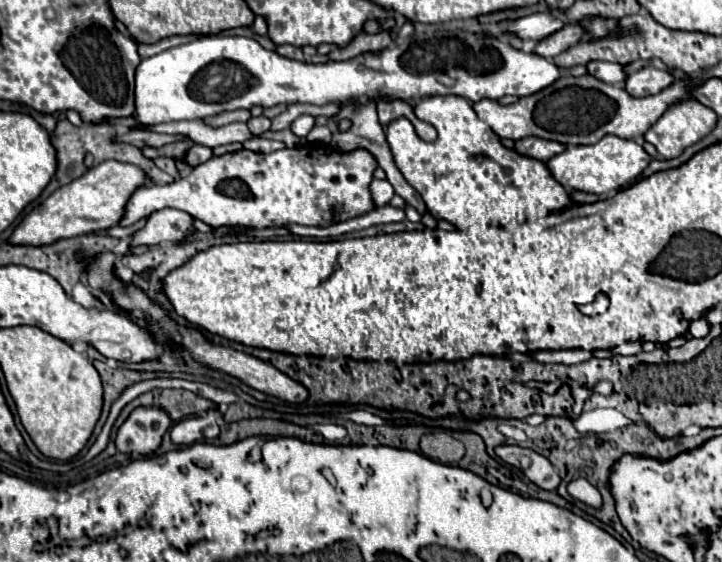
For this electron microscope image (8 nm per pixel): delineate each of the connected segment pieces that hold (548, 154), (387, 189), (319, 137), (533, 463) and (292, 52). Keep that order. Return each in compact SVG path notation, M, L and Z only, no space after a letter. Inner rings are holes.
M523 137L515 142L515 150L521 155L539 159L539 161L549 161L553 155L565 151L565 145L559 141L547 141L541 137Z
M373 179L371 185L369 185L369 191L371 191L371 197L373 197L373 203L375 207L383 207L391 201L391 197L395 195L395 191L391 189L391 183L385 179L385 181L379 181L379 179Z
M315 125L315 129L311 129L311 133L307 135L307 141L311 141L311 143L323 143L323 145L329 145L329 143L331 143L331 129L329 129L329 127Z
M499 445L495 447L497 457L501 457L505 463L521 469L529 481L533 481L537 487L553 491L557 487L551 487L551 463L535 453L533 449L525 449L519 445Z
M279 45L277 47L277 53L283 55L283 57L289 57L289 59L297 59L297 61L305 61L303 53L299 47L293 47L293 45Z

